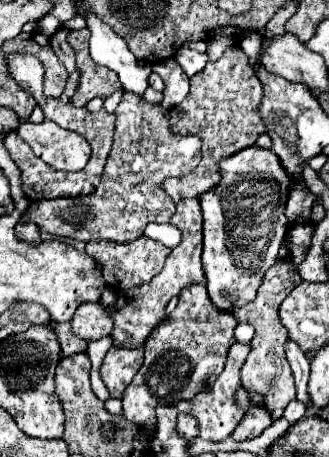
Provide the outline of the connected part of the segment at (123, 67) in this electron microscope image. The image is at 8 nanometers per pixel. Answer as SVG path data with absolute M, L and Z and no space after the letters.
M85 16L85 20L87 28L91 30L91 58L97 64L117 72L127 92L143 94L149 86L147 78L151 74L151 66L145 64L145 60L137 60L129 52L125 40L117 36L109 26L105 26L105 22L97 20L95 16Z

